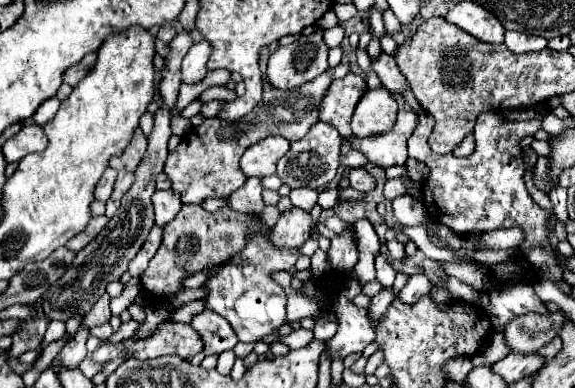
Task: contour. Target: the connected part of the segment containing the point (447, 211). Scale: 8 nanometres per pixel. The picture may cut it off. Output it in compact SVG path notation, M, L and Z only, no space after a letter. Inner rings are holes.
M420 112L418 126L408 140L408 156L424 162L430 168L430 176L422 188L422 198L428 216L434 216L436 222L446 224L456 234L484 234L498 228L520 228L524 232L524 240L516 250L518 260L492 264L490 274L500 284L500 288L538 282L540 274L528 264L528 248L552 248L548 240L550 214L530 198L524 186L524 160L520 140L524 136L534 136L534 132L540 130L540 112L536 114L536 118L526 122L504 122L502 116L496 112L480 114L474 128L476 152L468 158L432 152L428 146L432 126L432 116Z

